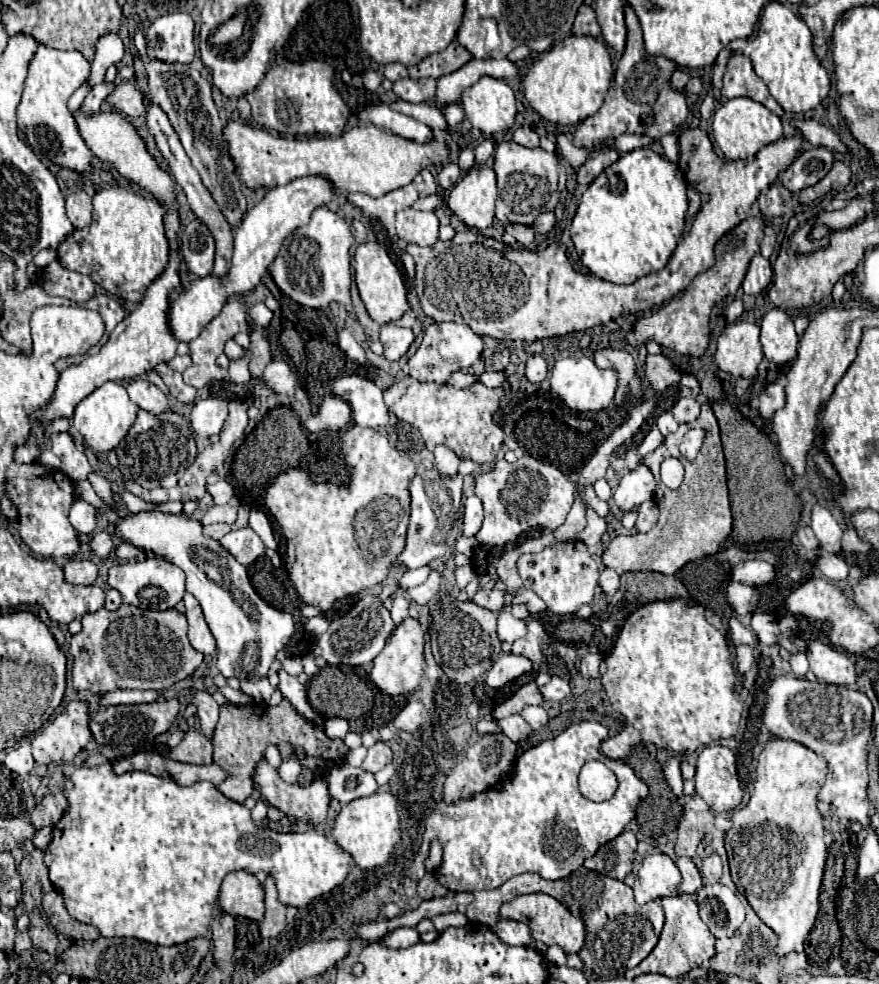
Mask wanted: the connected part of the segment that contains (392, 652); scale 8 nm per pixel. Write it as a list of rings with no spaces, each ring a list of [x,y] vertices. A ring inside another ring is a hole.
[[[406,617],[400,625],[396,625],[390,639],[386,639],[386,647],[374,659],[374,667],[372,667],[370,677],[376,683],[376,687],[382,689],[386,695],[412,693],[422,683],[424,667],[426,667],[426,661],[424,661],[424,633],[420,629],[418,619]]]

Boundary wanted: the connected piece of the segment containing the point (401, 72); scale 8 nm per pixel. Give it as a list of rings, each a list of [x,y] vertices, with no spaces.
[[[388,63],[388,65],[384,67],[384,75],[386,75],[390,81],[396,81],[396,79],[400,79],[400,77],[408,77],[408,69],[406,69],[406,65],[402,65],[402,63]]]

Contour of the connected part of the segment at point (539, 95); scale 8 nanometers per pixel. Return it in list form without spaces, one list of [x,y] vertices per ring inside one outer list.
[[[570,35],[534,61],[522,81],[522,87],[530,107],[546,121],[576,125],[600,109],[612,79],[614,69],[606,45],[590,35]]]

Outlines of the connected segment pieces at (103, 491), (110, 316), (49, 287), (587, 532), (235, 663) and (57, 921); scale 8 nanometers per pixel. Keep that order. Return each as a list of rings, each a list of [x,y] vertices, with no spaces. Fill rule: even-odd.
[[[90,473],[90,475],[88,475],[88,481],[90,481],[90,485],[94,487],[94,491],[98,493],[98,497],[100,497],[102,501],[106,501],[108,505],[114,505],[114,493],[112,493],[112,489],[110,489],[110,483],[108,483],[102,475]]]
[[[98,293],[98,295],[94,295],[94,297],[86,303],[86,307],[98,311],[100,317],[102,317],[102,321],[106,323],[106,331],[104,331],[102,341],[88,351],[88,353],[96,353],[96,351],[108,341],[108,335],[112,333],[112,329],[126,317],[126,311],[124,311],[124,307],[116,301],[116,297],[112,297],[112,295],[108,295],[108,293]]]
[[[52,261],[48,267],[44,267],[40,271],[38,283],[42,283],[46,293],[70,299],[74,303],[88,301],[96,289],[96,285],[90,277],[70,271],[66,267],[62,267],[58,261]]]
[[[588,509],[588,525],[584,531],[578,533],[578,539],[584,541],[588,547],[594,547],[596,543],[600,543],[604,531],[606,531],[606,521],[600,519],[592,509]]]
[[[148,509],[148,511],[140,511],[140,513],[128,513],[126,517],[116,521],[116,537],[146,551],[152,553],[154,557],[162,557],[174,565],[178,565],[184,573],[186,573],[186,589],[188,593],[192,593],[198,603],[202,605],[206,623],[218,643],[218,659],[216,659],[216,667],[224,677],[238,677],[238,679],[250,679],[250,681],[258,681],[262,677],[266,677],[276,653],[290,641],[290,637],[294,635],[294,619],[290,613],[286,611],[278,611],[272,609],[270,605],[266,605],[260,595],[254,591],[248,571],[242,563],[238,563],[216,539],[210,539],[204,535],[202,531],[202,521],[192,519],[184,513],[164,513],[158,509]]]
[[[50,891],[44,895],[42,899],[42,907],[44,907],[44,913],[48,915],[48,921],[50,925],[62,933],[64,937],[68,937],[72,941],[84,940],[93,942],[100,937],[100,932],[97,928],[78,923],[76,919],[72,919],[66,911],[66,905],[64,905],[64,897],[58,893],[58,891]]]

